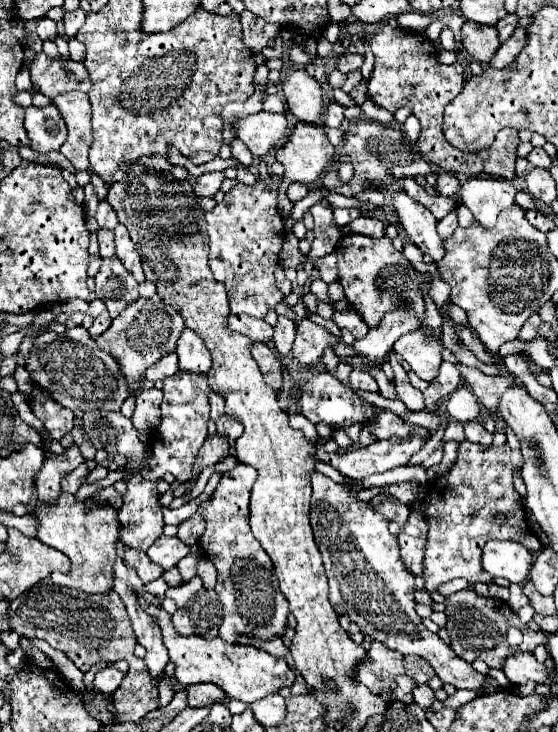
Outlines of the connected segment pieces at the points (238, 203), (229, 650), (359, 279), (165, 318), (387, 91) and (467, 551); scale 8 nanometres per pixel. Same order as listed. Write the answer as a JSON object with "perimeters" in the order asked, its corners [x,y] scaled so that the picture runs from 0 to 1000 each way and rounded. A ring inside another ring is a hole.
{"perimeters":[[[[484,238],[484,246],[487,246],[484,257],[466,243],[455,254],[427,249],[412,262],[401,265],[401,273],[394,279],[387,279],[376,290],[369,290],[369,317],[376,322],[376,369],[384,380],[405,391],[416,429],[448,429],[459,434],[473,434],[509,407],[509,402],[495,396],[495,383],[491,383],[502,336],[513,322],[509,301],[495,279],[495,260],[502,243]]],[[[247,814],[247,822],[258,836],[265,836],[276,847],[276,852],[287,858],[290,877],[305,893],[305,904],[312,907],[312,926],[326,937],[341,934],[358,934],[358,932],[380,932],[391,940],[405,945],[409,954],[434,956],[452,962],[455,956],[466,956],[480,948],[498,945],[505,937],[523,937],[527,934],[527,918],[516,913],[509,899],[484,896],[480,891],[455,885],[455,883],[437,883],[437,880],[409,880],[398,877],[394,872],[384,874],[366,874],[358,869],[323,869],[308,850],[305,842],[283,831],[265,825],[254,814]]],[[[616,322],[602,339],[602,347],[606,347],[606,380],[616,391],[620,407],[627,413],[627,418],[649,432],[649,437],[659,445],[674,445],[685,437],[685,432],[692,429],[692,423],[713,421],[713,415],[735,415],[749,426],[749,434],[760,434],[760,410],[756,410],[756,396],[753,396],[753,377],[735,363],[728,350],[703,336],[699,325],[688,322],[677,328],[663,328],[659,322]]],[[[276,402],[269,407],[247,407],[237,415],[229,415],[215,426],[215,432],[201,437],[201,445],[179,462],[172,462],[172,467],[183,475],[197,475],[211,486],[229,527],[237,530],[237,536],[247,536],[247,522],[258,519],[262,503],[280,497],[290,486],[315,478],[315,467],[330,448],[333,443],[323,426],[297,415],[283,402]]],[[[685,36],[674,46],[659,52],[663,68],[670,74],[670,98],[663,104],[659,115],[659,131],[685,148],[710,153],[720,145],[738,148],[742,158],[756,169],[756,183],[746,194],[749,208],[756,216],[763,216],[771,224],[785,227],[789,232],[799,235],[817,235],[832,240],[885,240],[885,243],[903,243],[918,246],[921,243],[921,219],[925,219],[925,199],[932,197],[928,178],[921,175],[903,175],[882,202],[835,210],[821,208],[814,199],[799,194],[792,186],[792,156],[796,148],[806,137],[814,137],[828,120],[832,120],[832,93],[824,87],[792,87],[781,79],[781,66],[778,60],[756,49],[753,44],[728,41],[728,38],[703,38],[703,36]]],[[[839,601],[824,607],[821,631],[789,653],[789,678],[781,669],[771,669],[771,686],[760,694],[771,716],[760,762],[760,792],[767,809],[781,809],[785,798],[814,790],[835,790],[842,798],[878,795],[878,787],[871,787],[860,773],[864,746],[871,738],[921,738],[950,754],[964,754],[971,749],[968,738],[957,735],[946,721],[935,680],[921,669],[918,650],[910,607],[896,612],[867,612]],[[889,699],[907,699],[907,716],[896,719],[885,710]]]]}

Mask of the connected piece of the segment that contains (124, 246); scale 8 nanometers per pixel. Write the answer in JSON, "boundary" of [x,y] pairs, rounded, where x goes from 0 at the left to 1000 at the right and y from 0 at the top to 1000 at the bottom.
{"boundary":[[[211,306],[211,309],[204,311],[204,320],[208,320],[208,328],[204,328],[204,331],[208,331],[208,350],[219,355],[219,361],[226,361],[226,366],[240,374],[240,380],[244,380],[247,385],[258,385],[262,377],[258,377],[258,372],[254,372],[251,350],[247,350],[244,339],[240,339],[240,331],[237,331],[233,322],[229,322],[226,309],[222,309],[222,306]]]}

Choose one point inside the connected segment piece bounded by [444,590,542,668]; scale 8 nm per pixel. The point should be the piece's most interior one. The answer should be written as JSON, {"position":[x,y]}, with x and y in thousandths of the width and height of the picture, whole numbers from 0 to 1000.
{"position":[855,855]}

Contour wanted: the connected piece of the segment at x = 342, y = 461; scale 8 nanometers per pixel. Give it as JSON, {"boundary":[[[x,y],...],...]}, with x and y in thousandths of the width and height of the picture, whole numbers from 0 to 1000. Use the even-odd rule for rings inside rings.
{"boundary":[[[738,596],[731,601],[717,598],[695,598],[670,604],[663,609],[620,617],[620,620],[588,620],[581,609],[566,609],[563,626],[581,634],[599,637],[606,645],[627,653],[656,653],[674,645],[692,645],[710,637],[724,637],[742,617],[756,612],[760,601],[749,596]]]}

